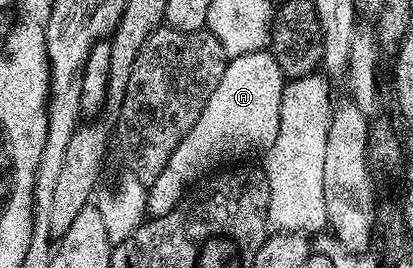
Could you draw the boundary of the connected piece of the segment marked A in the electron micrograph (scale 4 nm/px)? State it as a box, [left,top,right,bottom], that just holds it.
[147,50,283,219]

